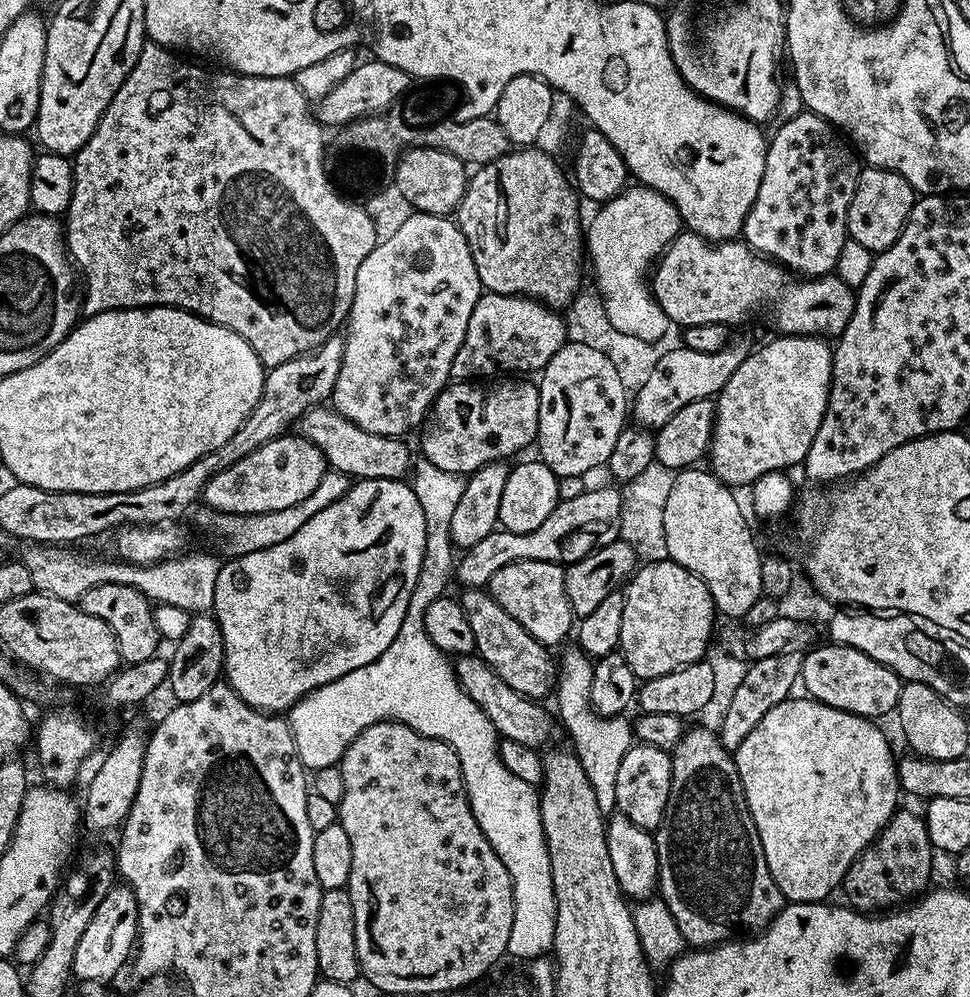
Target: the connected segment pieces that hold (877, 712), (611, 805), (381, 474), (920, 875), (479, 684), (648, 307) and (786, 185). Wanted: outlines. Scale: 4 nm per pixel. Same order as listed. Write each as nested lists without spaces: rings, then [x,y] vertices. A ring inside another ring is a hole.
[[[827,642],[821,648],[812,646],[803,653],[804,661],[800,671],[799,683],[809,697],[819,700],[821,704],[849,712],[855,716],[880,718],[895,713],[896,703],[900,697],[899,676],[892,668],[870,658],[862,650],[851,648],[848,644]]]
[[[579,646],[571,647],[565,647],[565,652],[558,656],[558,679],[554,684],[555,711],[562,728],[568,731],[572,739],[571,747],[582,762],[582,770],[586,770],[590,790],[594,790],[594,798],[598,801],[598,810],[608,818],[617,811],[618,769],[622,767],[622,758],[626,758],[634,743],[634,724],[627,715],[597,714],[590,698],[590,685],[594,682],[593,657],[586,655]]]
[[[332,406],[311,408],[298,421],[299,435],[305,436],[322,450],[329,469],[356,480],[404,480],[409,475],[414,456],[408,453],[403,439],[370,434],[350,422]],[[409,463],[409,464],[408,464]]]
[[[919,811],[893,812],[879,836],[862,850],[862,854],[858,854],[850,870],[846,870],[842,885],[842,893],[848,899],[845,901],[865,914],[915,901],[921,894],[927,893],[933,883],[932,855],[934,849],[923,815]]]
[[[475,654],[457,656],[454,660],[454,667],[462,690],[466,690],[470,698],[474,698],[478,710],[482,710],[482,714],[486,714],[486,718],[494,722],[494,730],[503,739],[522,742],[526,746],[539,749],[540,744],[546,743],[551,738],[552,731],[558,728],[553,713],[544,712],[543,703],[529,700],[528,697],[518,694],[518,690],[510,690],[510,686],[506,686],[506,682],[498,678],[498,674],[481,656]]]
[[[640,184],[627,187],[614,199],[601,205],[596,212],[589,228],[588,225],[586,228],[586,252],[587,255],[588,252],[592,255],[592,272],[596,275],[594,288],[605,306],[606,317],[615,330],[621,331],[622,334],[630,334],[631,337],[644,339],[652,344],[662,341],[668,328],[670,329],[670,321],[652,294],[649,284],[650,269],[682,230],[682,221],[677,208],[664,195]]]
[[[802,110],[781,125],[769,139],[762,186],[747,215],[742,236],[753,252],[775,260],[789,273],[804,278],[826,276],[835,269],[842,246],[848,239],[849,206],[857,189],[862,164],[855,149],[841,136],[835,125],[810,111]]]

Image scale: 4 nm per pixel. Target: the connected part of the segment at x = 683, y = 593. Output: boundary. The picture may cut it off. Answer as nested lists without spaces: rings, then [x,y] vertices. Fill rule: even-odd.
[[[653,560],[637,567],[623,593],[622,634],[618,651],[626,658],[630,670],[634,670],[637,681],[662,678],[662,674],[670,674],[682,666],[705,659],[710,648],[708,643],[714,640],[718,613],[702,578],[673,560]]]

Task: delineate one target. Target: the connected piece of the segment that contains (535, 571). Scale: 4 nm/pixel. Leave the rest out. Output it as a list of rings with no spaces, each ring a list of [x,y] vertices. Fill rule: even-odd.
[[[510,562],[492,576],[487,586],[492,597],[538,642],[546,646],[563,645],[574,628],[570,598],[566,598],[564,568],[554,562]]]

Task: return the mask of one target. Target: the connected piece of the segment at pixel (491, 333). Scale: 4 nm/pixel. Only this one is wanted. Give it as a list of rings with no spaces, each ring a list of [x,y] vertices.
[[[490,292],[481,295],[474,306],[474,314],[470,314],[466,338],[462,338],[458,354],[454,354],[451,379],[472,382],[477,379],[475,376],[499,377],[499,372],[536,374],[545,368],[554,354],[558,354],[565,342],[565,317],[559,311],[528,296],[503,296]]]

